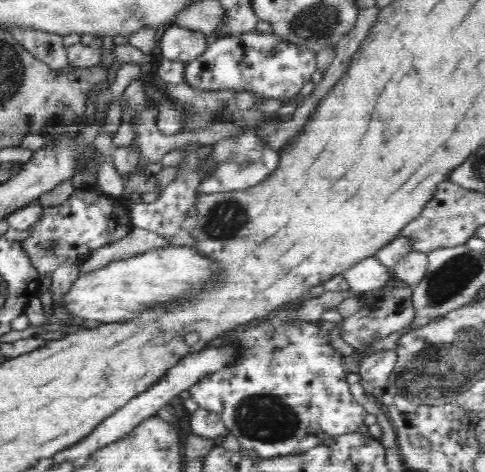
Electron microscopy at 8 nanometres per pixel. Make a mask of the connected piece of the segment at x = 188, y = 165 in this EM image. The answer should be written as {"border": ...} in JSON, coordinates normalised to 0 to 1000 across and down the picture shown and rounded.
{"border":[[[394,299],[392,303],[379,303],[377,311],[367,314],[373,318],[377,333],[367,352],[361,354],[361,364],[367,364],[363,381],[357,381],[342,398],[330,407],[328,417],[320,428],[309,432],[276,432],[264,419],[243,419],[243,428],[264,443],[264,456],[268,456],[268,470],[274,481],[295,483],[313,492],[326,494],[336,502],[363,500],[375,485],[375,470],[384,466],[388,447],[400,443],[402,430],[408,426],[402,419],[402,398],[416,381],[412,367],[404,358],[404,350],[421,341],[414,335],[412,318],[421,314],[421,305],[412,299]]]}

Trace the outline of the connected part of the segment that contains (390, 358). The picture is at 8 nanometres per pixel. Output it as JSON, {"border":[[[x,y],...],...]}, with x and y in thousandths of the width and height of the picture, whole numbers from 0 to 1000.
{"border":[[[814,742],[767,746],[763,754],[742,758],[744,807],[738,816],[748,822],[757,839],[779,850],[792,835],[800,833],[798,801],[812,784],[816,758]]]}

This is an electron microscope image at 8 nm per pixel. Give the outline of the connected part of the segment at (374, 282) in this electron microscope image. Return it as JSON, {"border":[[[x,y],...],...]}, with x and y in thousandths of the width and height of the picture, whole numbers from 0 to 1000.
{"border":[[[775,544],[753,547],[736,555],[707,581],[720,610],[732,621],[751,621],[788,610],[804,593],[804,572]]]}

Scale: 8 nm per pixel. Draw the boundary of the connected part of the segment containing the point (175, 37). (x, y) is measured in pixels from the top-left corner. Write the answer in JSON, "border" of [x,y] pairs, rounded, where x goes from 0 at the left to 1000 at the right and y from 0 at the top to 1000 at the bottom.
{"border":[[[351,51],[351,59],[338,68],[330,106],[338,123],[371,127],[373,133],[400,129],[427,104],[429,78],[408,66],[398,66],[363,51]]]}

